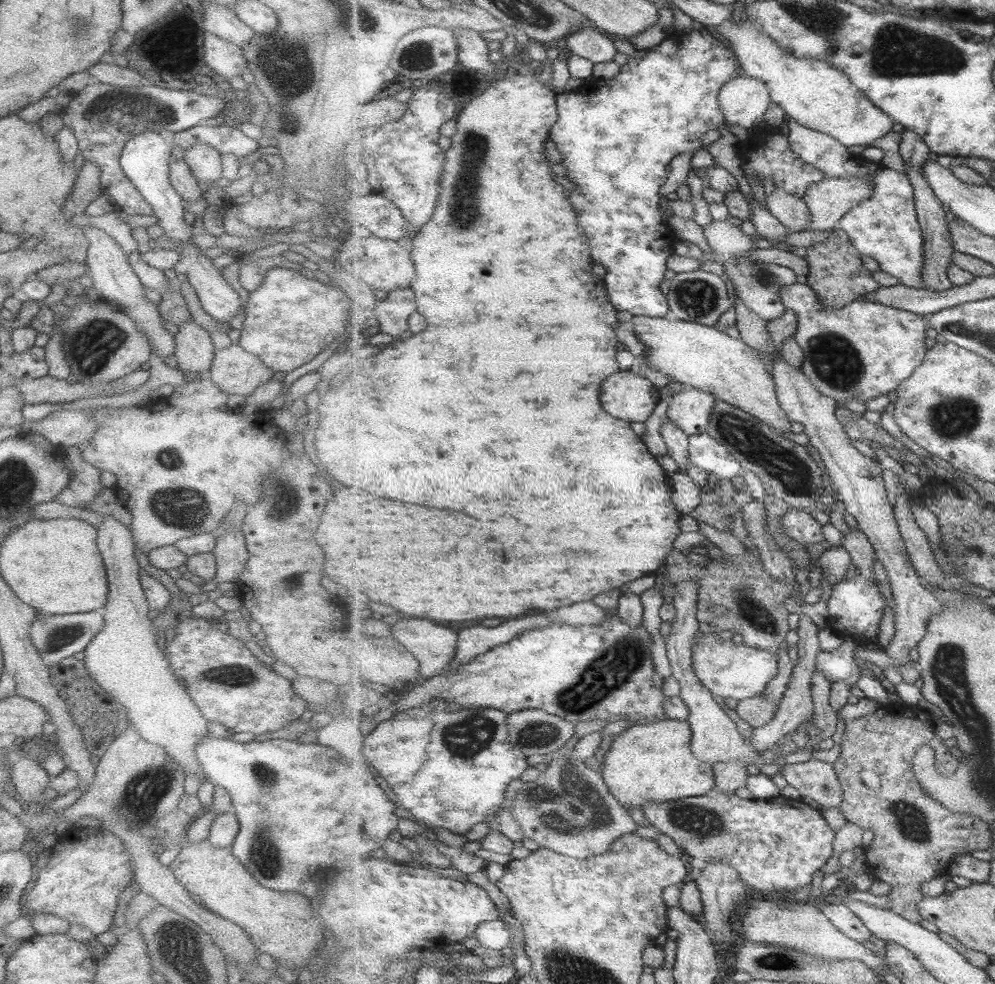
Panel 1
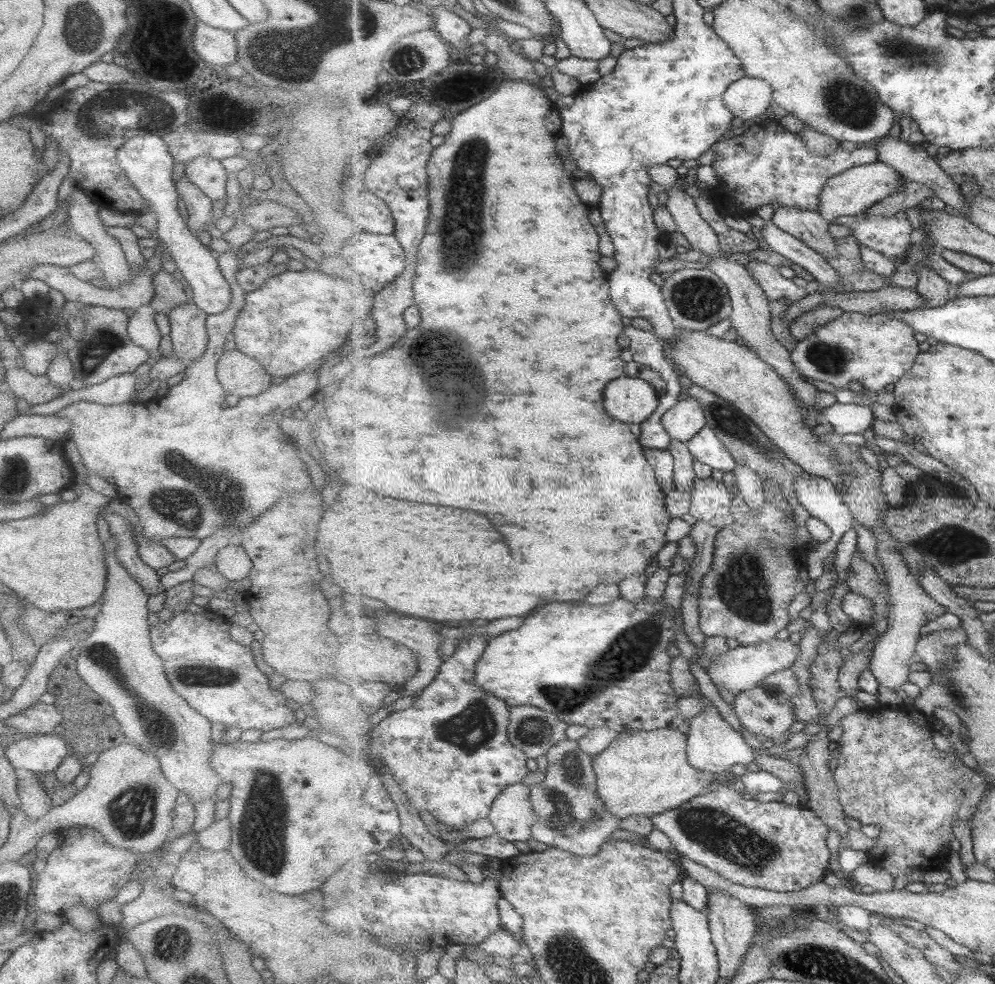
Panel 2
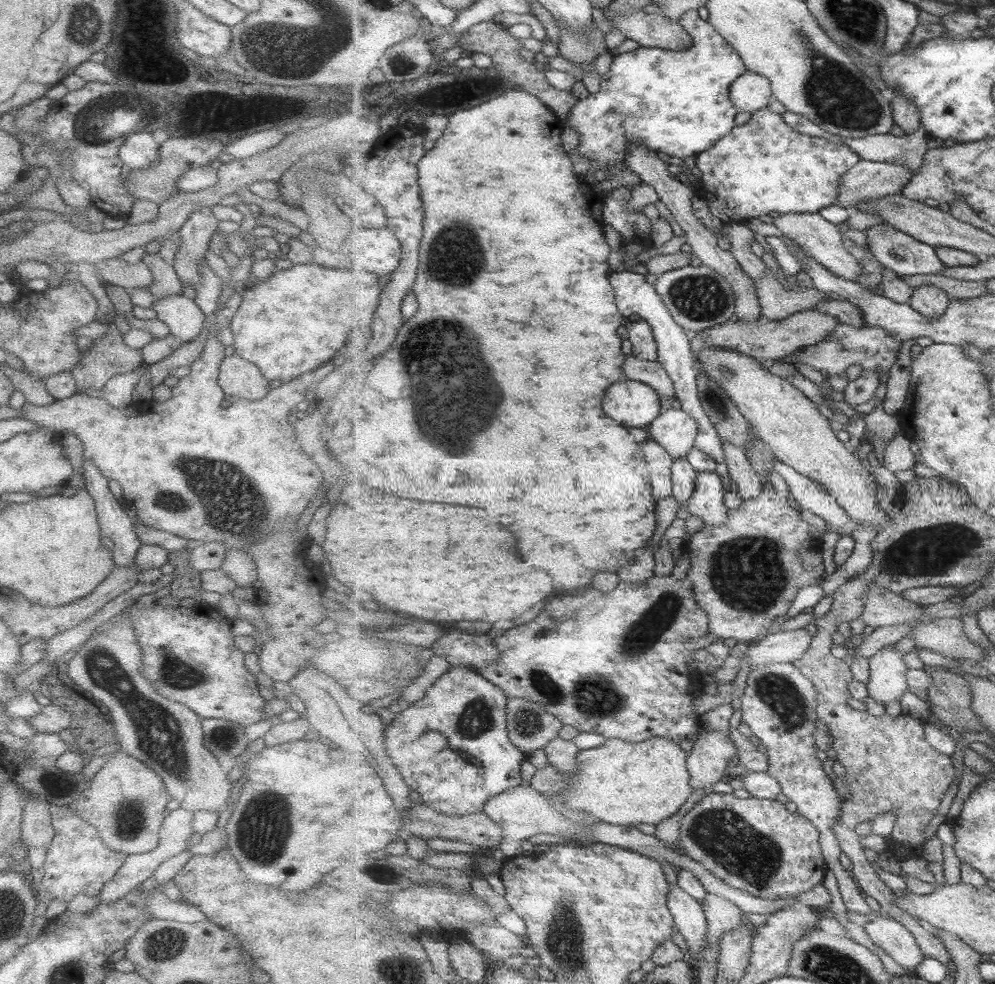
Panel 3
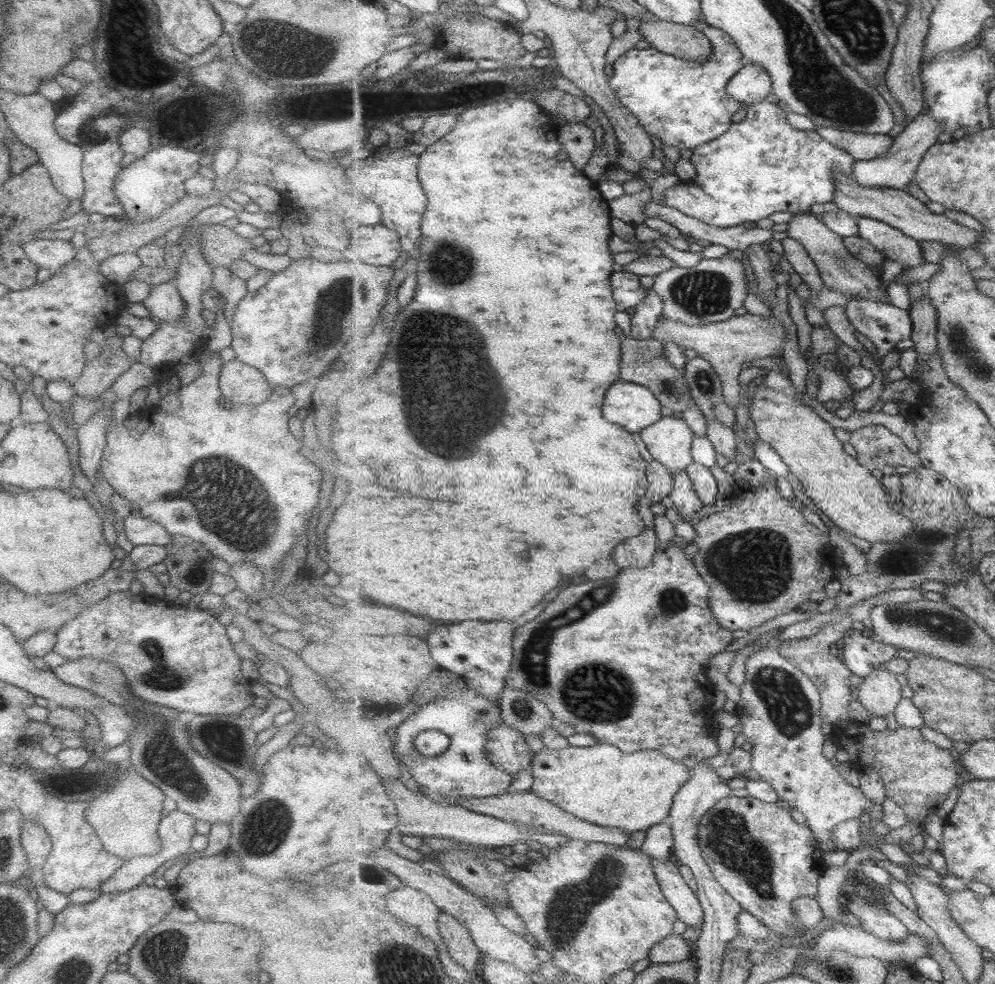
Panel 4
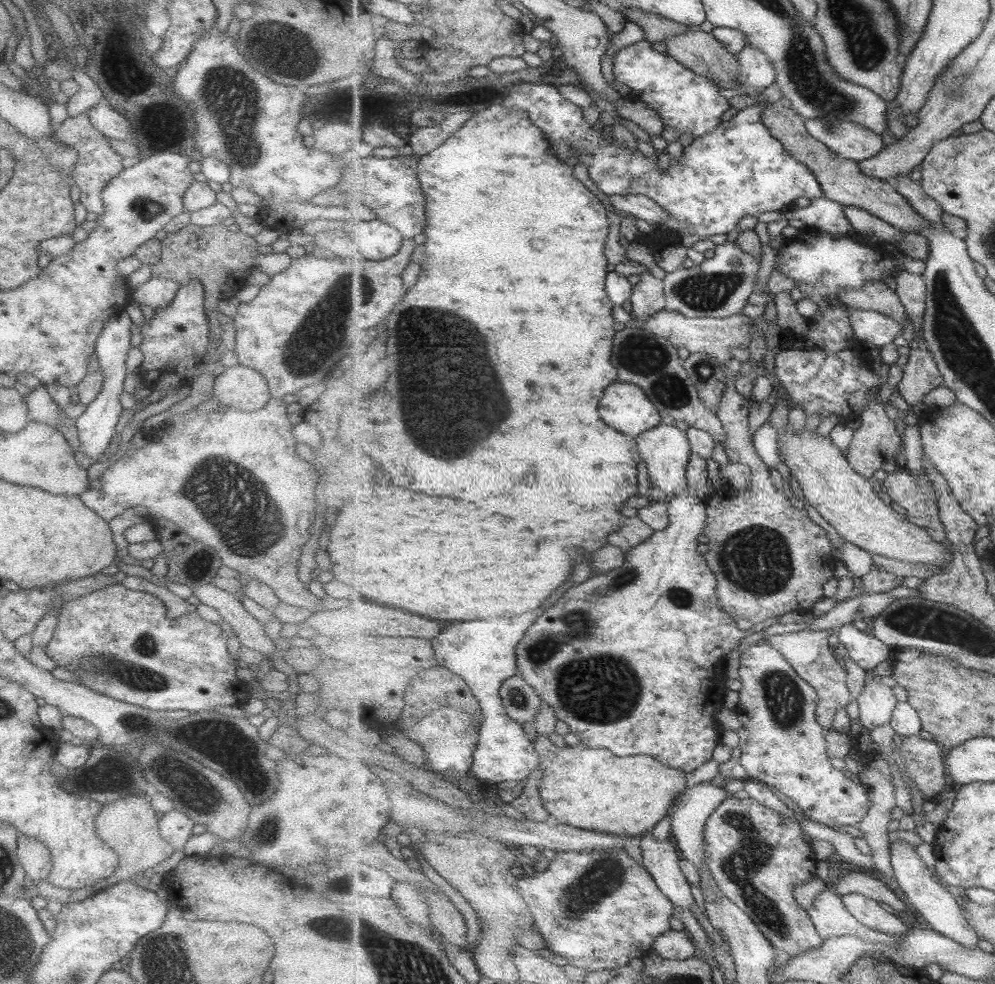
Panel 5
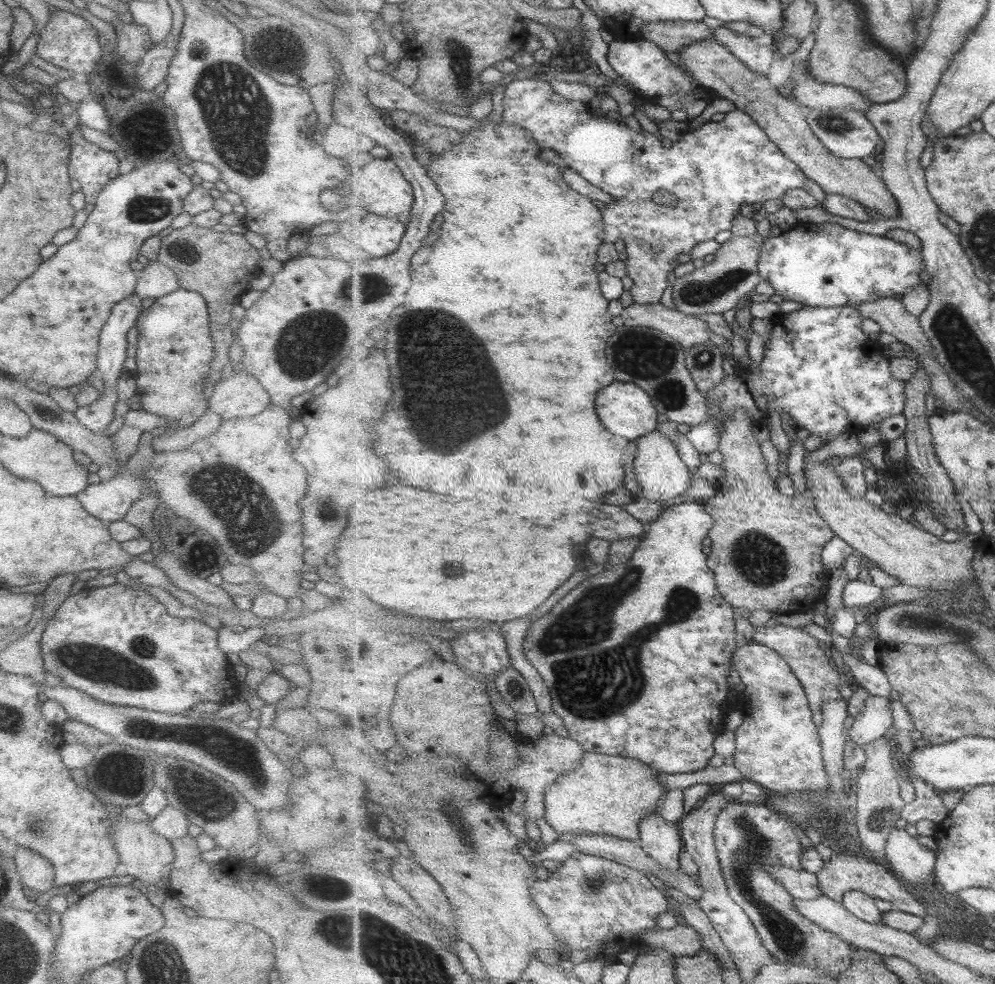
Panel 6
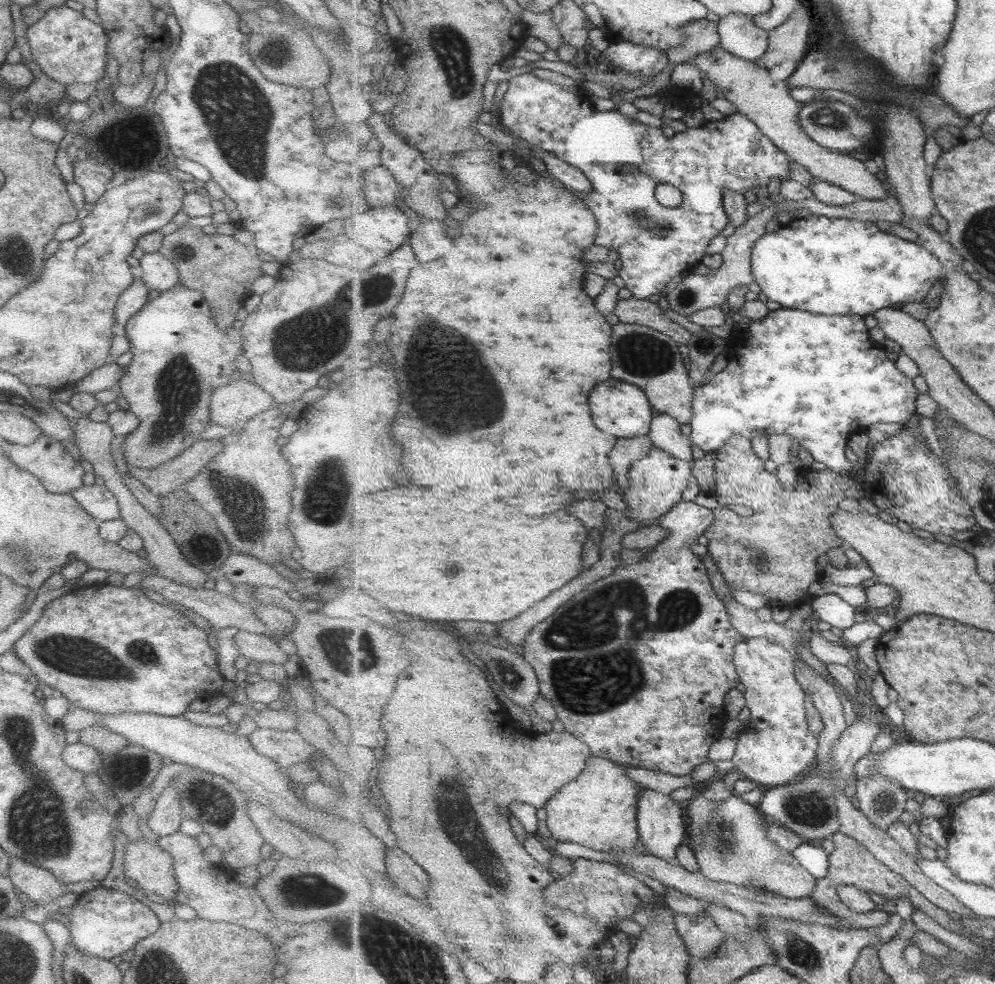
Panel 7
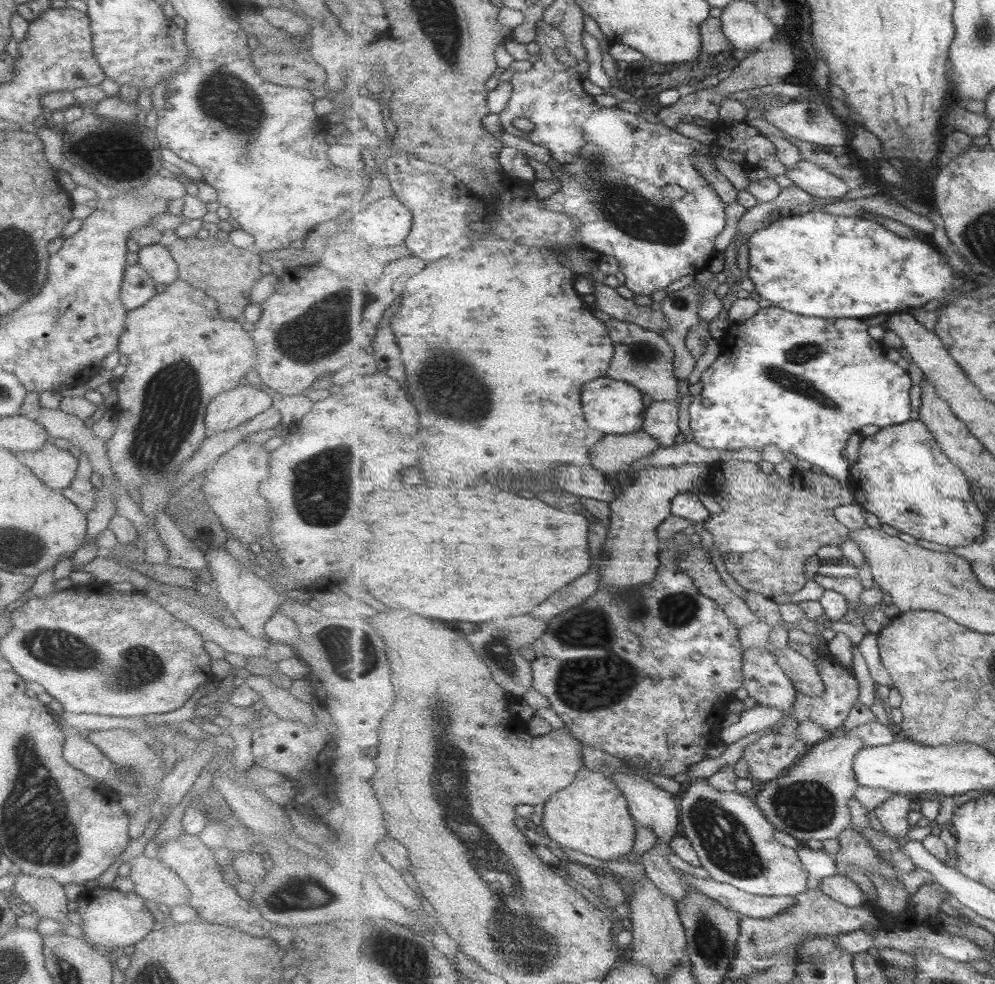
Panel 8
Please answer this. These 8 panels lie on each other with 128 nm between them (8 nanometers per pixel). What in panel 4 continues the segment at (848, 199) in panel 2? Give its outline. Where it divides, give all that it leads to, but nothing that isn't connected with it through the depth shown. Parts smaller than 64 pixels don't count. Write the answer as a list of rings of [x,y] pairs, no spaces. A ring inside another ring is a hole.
[[[925,108],[919,116],[898,129],[893,148],[875,160],[857,161],[853,169],[853,176],[863,186],[892,189],[905,189],[911,180],[916,178],[919,165],[922,164],[926,153],[937,143],[937,138],[943,134],[944,126]]]

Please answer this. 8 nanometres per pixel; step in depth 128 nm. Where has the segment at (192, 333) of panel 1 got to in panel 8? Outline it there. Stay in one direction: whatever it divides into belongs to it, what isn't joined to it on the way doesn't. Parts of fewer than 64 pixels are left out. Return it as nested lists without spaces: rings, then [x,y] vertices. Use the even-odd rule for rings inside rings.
[[[165,241],[140,247],[137,263],[155,283],[167,286],[177,280],[178,266],[166,250]]]

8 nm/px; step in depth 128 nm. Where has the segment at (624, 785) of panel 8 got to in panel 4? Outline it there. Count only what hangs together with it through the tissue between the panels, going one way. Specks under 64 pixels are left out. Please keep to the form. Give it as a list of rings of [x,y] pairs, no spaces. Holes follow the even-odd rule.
[[[652,858],[654,873],[667,900],[675,907],[678,918],[687,926],[704,922],[704,908],[697,893],[688,885],[681,874],[679,863],[674,858],[659,860]]]

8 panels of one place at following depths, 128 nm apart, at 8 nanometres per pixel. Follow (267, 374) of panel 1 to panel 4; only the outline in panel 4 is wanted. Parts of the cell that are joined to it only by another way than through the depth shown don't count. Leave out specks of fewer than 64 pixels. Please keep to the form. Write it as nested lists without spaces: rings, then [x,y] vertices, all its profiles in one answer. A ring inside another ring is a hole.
[[[232,359],[222,363],[218,376],[221,397],[233,404],[257,406],[273,393],[268,382],[255,367]]]

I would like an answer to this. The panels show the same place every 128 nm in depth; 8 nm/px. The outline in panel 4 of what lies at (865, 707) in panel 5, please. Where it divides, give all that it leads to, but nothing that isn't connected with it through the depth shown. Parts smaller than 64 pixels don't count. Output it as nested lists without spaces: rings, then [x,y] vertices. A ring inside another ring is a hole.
[[[879,666],[871,674],[866,675],[861,685],[857,687],[857,700],[870,716],[885,718],[884,716],[897,710],[903,696],[901,684],[895,675]]]

